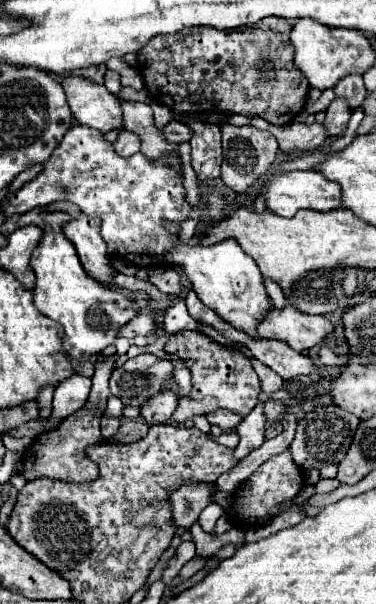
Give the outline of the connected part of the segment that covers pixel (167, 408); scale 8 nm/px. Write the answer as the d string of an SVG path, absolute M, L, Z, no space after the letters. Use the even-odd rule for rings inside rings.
M162 391L160 395L154 395L152 399L148 399L144 403L144 407L140 407L140 415L146 419L148 425L168 423L172 411L176 409L176 403L178 403L176 393Z

